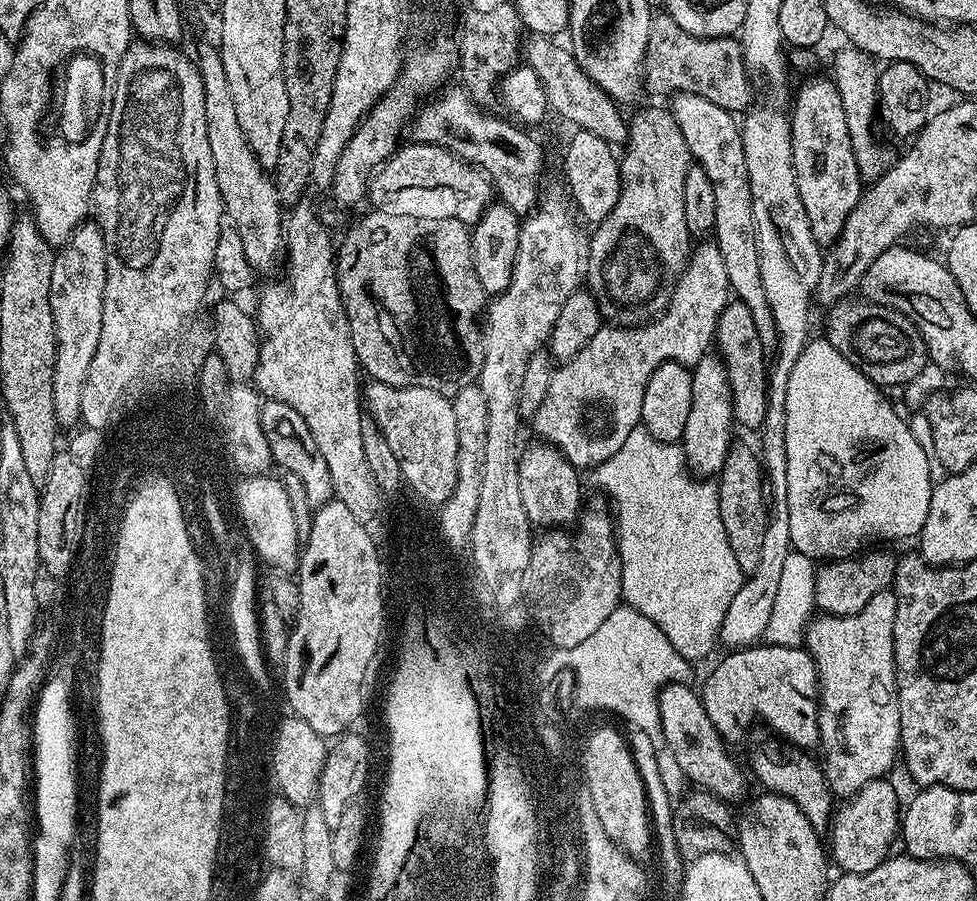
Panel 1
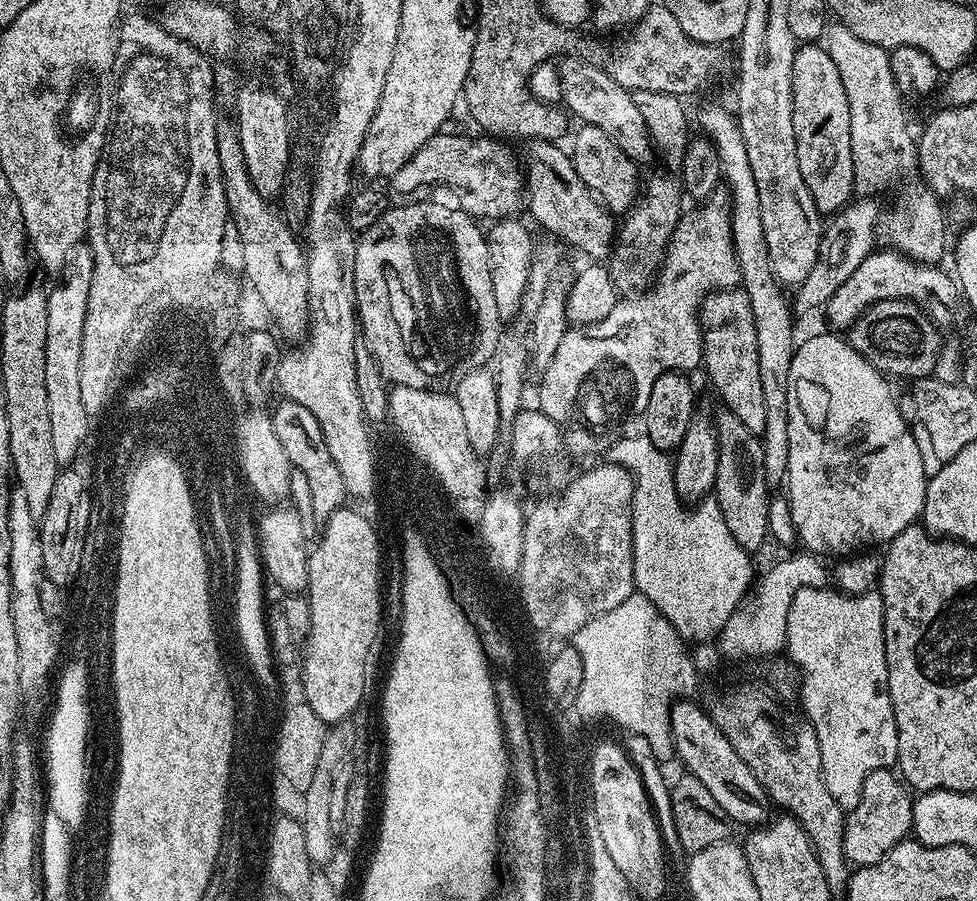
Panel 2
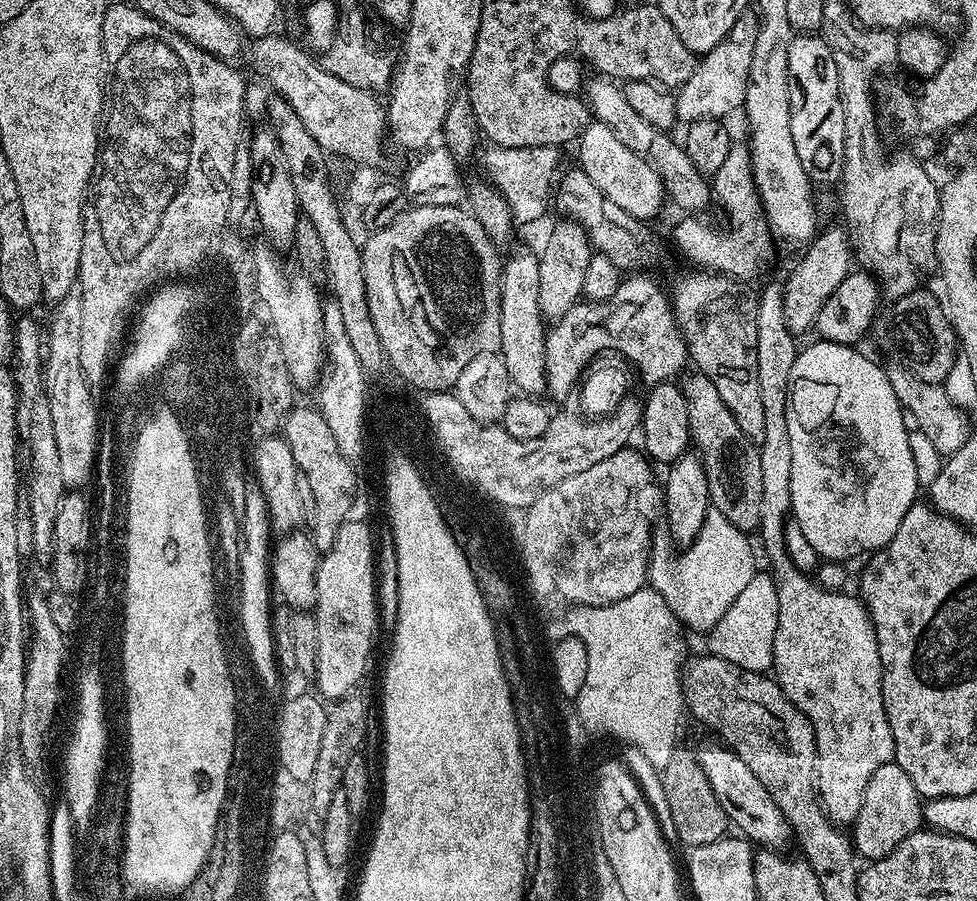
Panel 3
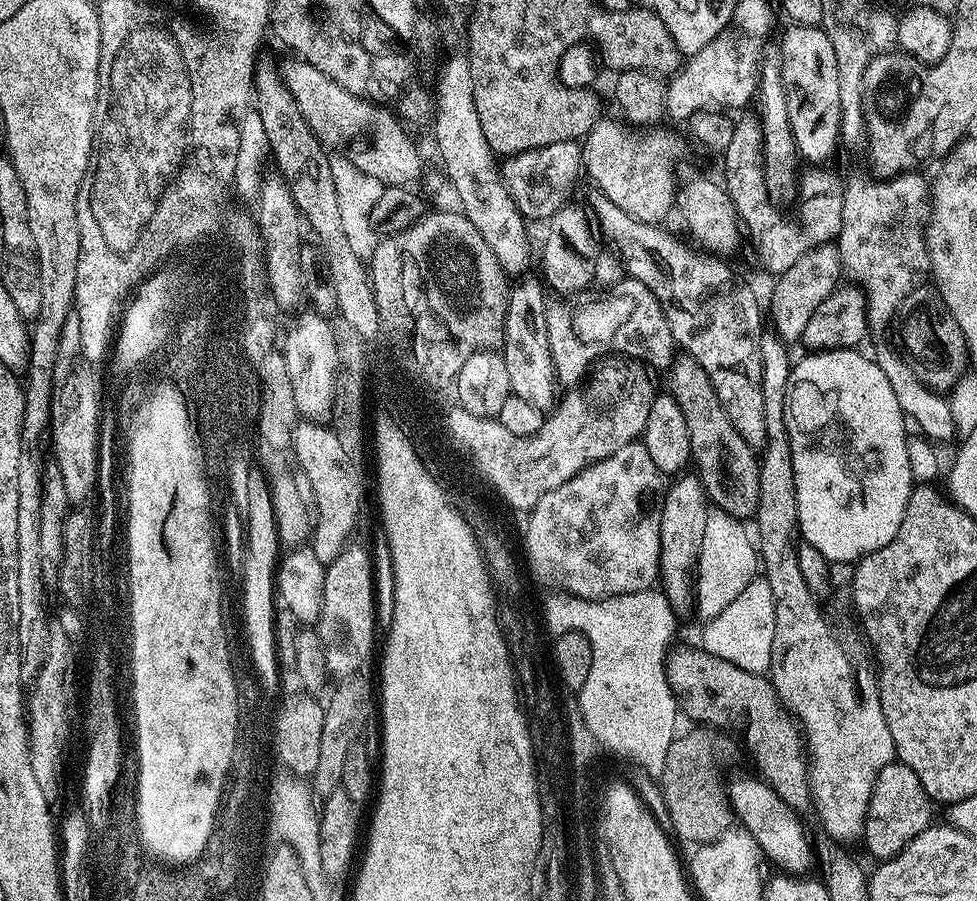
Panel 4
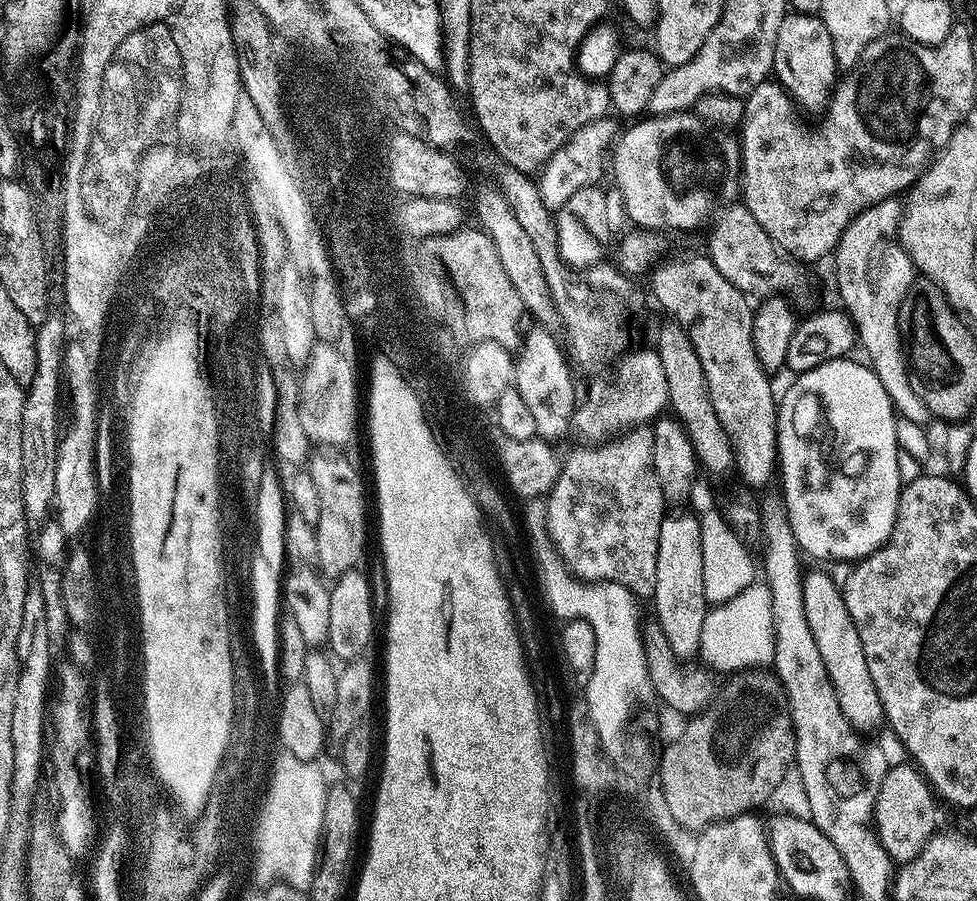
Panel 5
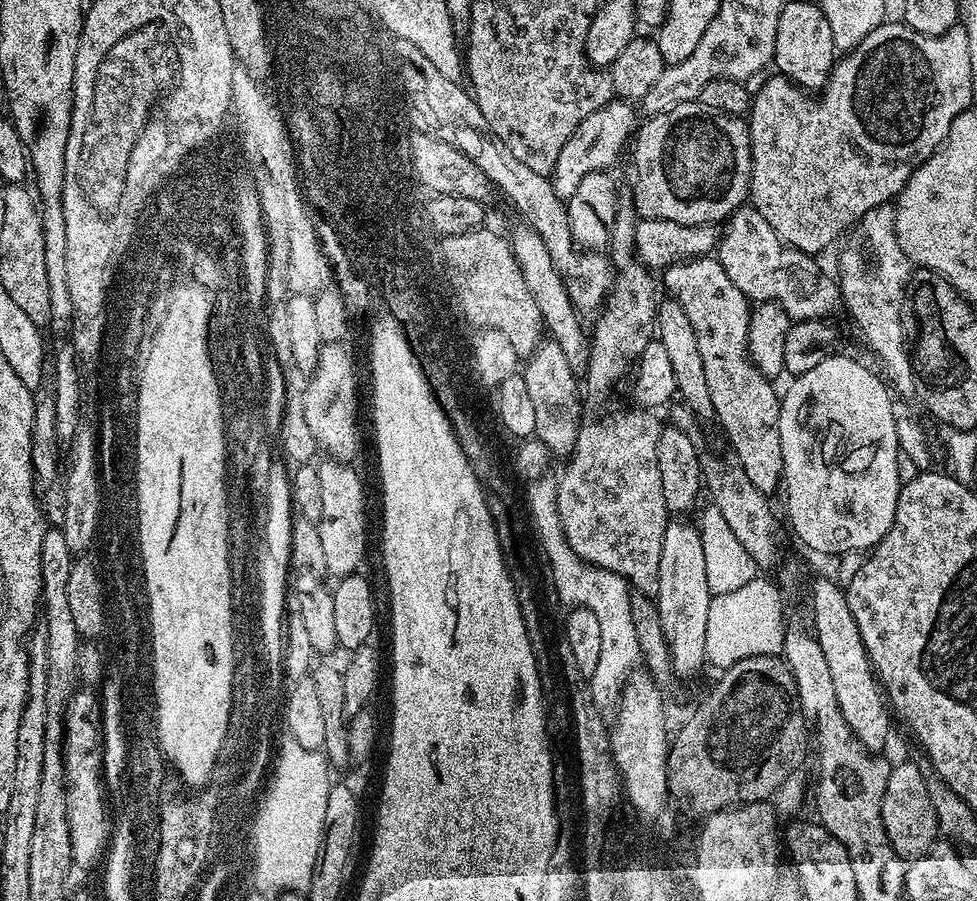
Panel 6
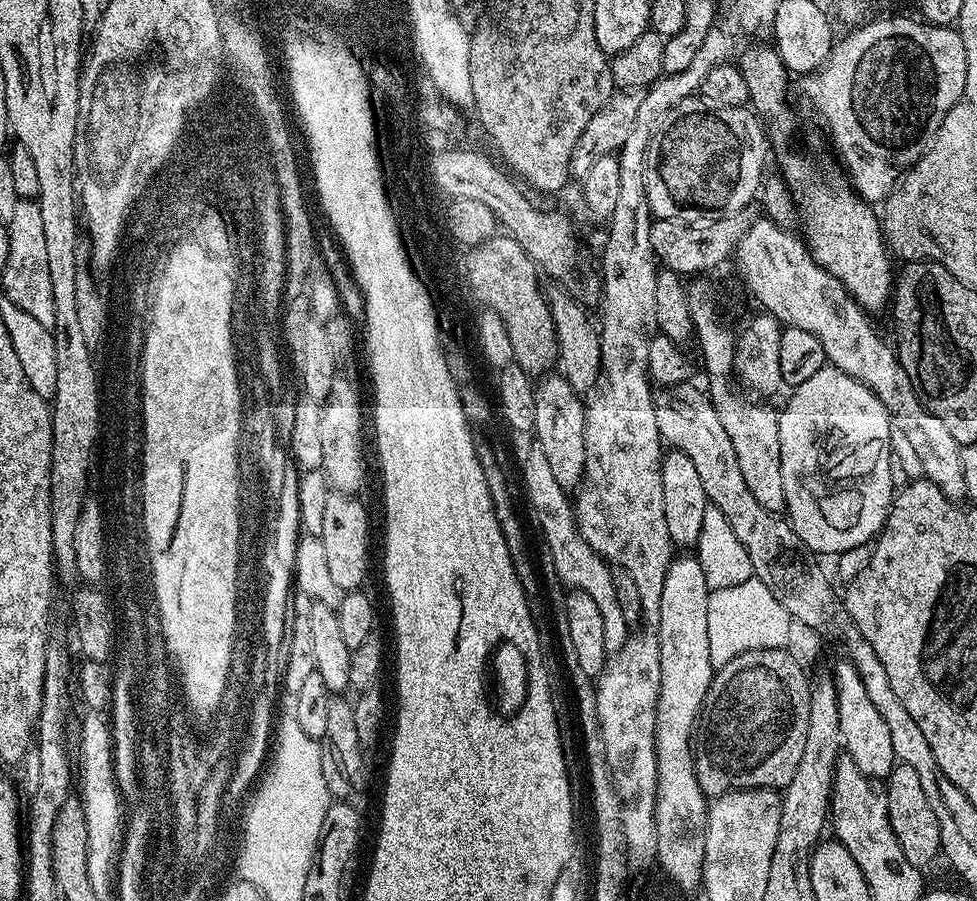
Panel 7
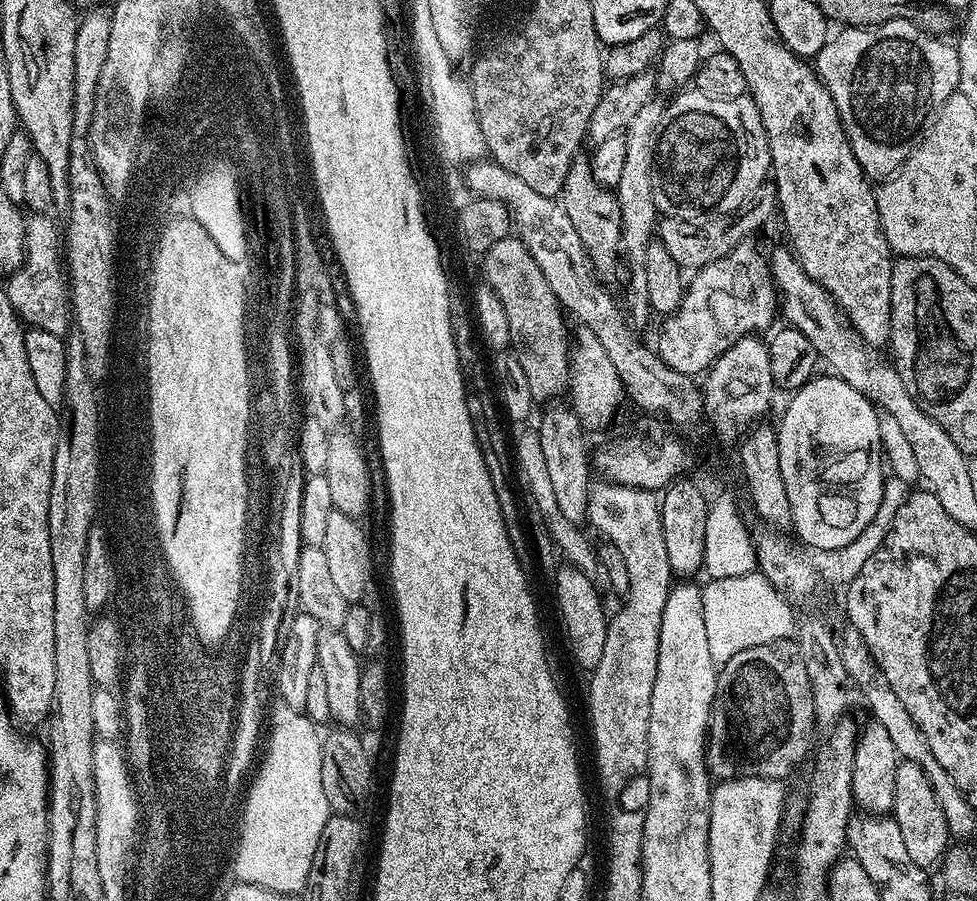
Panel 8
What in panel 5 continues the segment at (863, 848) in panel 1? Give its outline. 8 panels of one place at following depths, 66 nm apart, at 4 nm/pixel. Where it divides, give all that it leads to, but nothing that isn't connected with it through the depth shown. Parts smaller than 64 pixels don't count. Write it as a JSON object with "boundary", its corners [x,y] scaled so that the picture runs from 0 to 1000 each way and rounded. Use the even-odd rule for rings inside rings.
{"boundary":[[[914,847],[909,858],[903,863],[903,872],[897,882],[895,918],[901,938],[907,943],[909,951],[918,960],[930,959],[946,937],[959,922],[958,892],[954,871],[946,863],[941,852],[929,848]]]}

